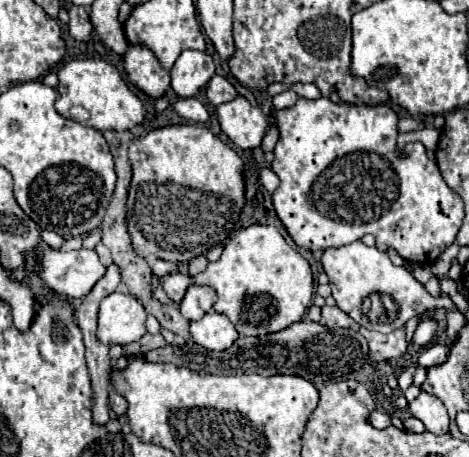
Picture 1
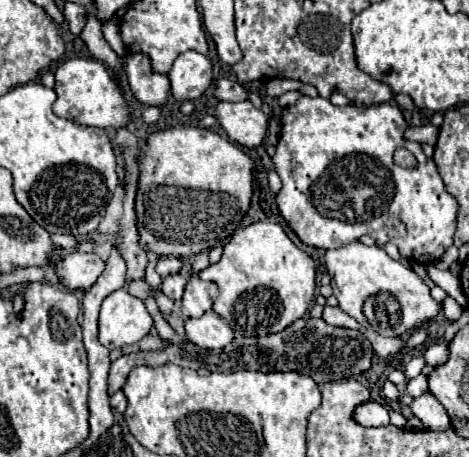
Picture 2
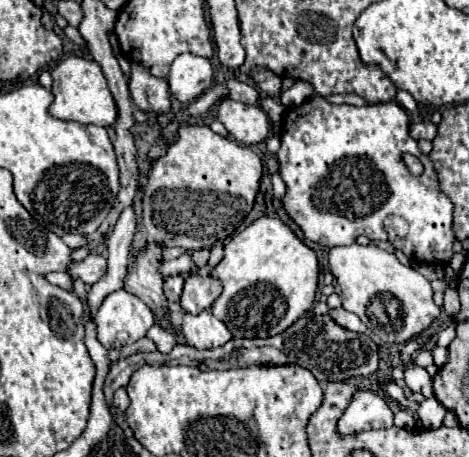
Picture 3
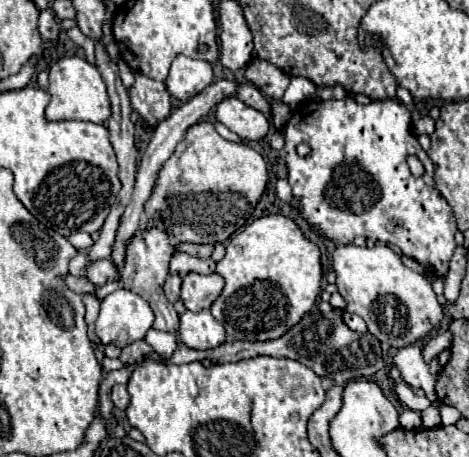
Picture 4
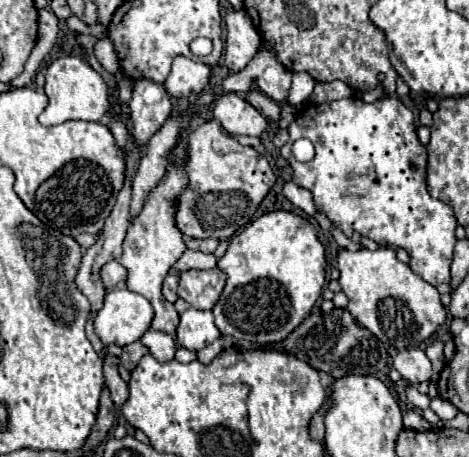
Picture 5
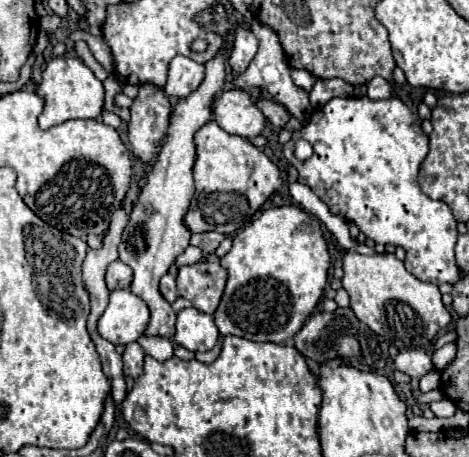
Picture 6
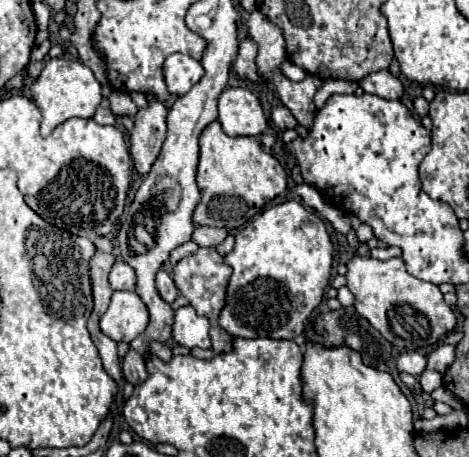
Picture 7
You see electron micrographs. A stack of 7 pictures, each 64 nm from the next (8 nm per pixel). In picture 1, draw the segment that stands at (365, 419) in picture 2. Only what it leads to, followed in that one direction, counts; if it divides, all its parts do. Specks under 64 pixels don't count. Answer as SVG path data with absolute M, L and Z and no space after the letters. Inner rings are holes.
M372 410L368 416L368 422L376 428L386 428L386 426L390 426L390 416L382 410Z

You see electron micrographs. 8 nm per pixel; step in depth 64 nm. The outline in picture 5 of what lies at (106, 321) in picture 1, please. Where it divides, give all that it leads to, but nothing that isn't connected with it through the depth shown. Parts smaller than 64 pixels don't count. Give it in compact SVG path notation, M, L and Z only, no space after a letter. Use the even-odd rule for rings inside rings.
M116 288L106 294L104 306L94 320L94 332L106 346L126 346L142 338L152 318L154 310L144 296L128 288Z

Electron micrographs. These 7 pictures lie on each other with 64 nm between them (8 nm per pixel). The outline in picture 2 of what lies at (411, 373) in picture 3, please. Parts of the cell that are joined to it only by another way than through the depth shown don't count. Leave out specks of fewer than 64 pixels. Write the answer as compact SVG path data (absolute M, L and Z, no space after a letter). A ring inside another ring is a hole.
M424 374L408 380L408 394L410 394L410 396L418 398L418 396L422 396L422 394L426 394L426 392L428 392L428 378L426 378Z

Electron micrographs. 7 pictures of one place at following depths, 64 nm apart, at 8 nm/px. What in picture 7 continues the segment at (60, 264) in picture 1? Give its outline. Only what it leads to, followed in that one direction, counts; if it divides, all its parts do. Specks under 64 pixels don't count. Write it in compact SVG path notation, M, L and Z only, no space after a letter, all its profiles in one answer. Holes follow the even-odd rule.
M116 262L110 272L112 290L134 290L136 288L136 272L126 262Z

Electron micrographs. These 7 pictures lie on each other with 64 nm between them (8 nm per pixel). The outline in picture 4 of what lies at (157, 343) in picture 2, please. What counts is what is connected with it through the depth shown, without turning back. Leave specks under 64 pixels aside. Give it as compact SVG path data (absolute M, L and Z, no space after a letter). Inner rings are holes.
M138 340L138 342L132 342L122 348L120 360L128 366L128 364L136 364L138 360L142 360L148 354L152 354L152 346L148 346L144 340Z

